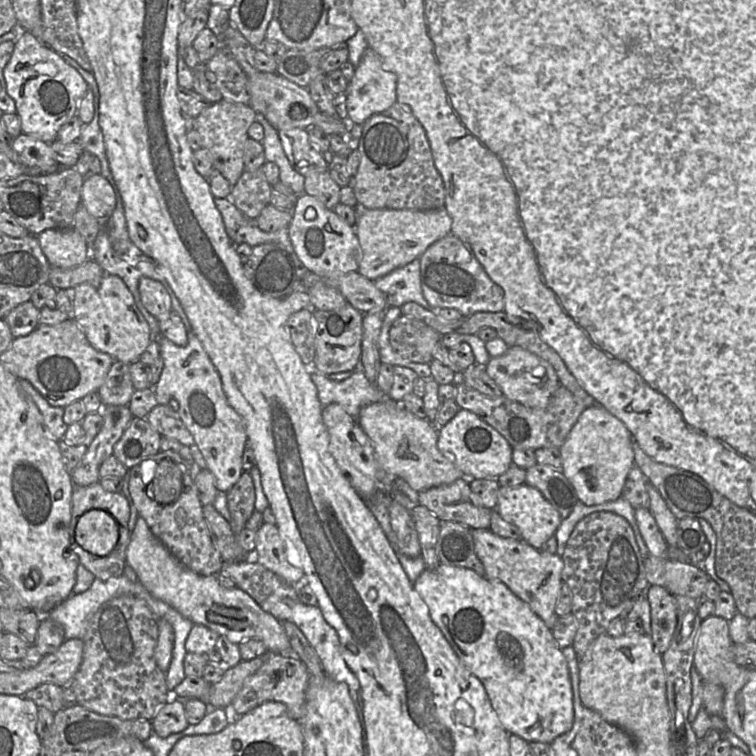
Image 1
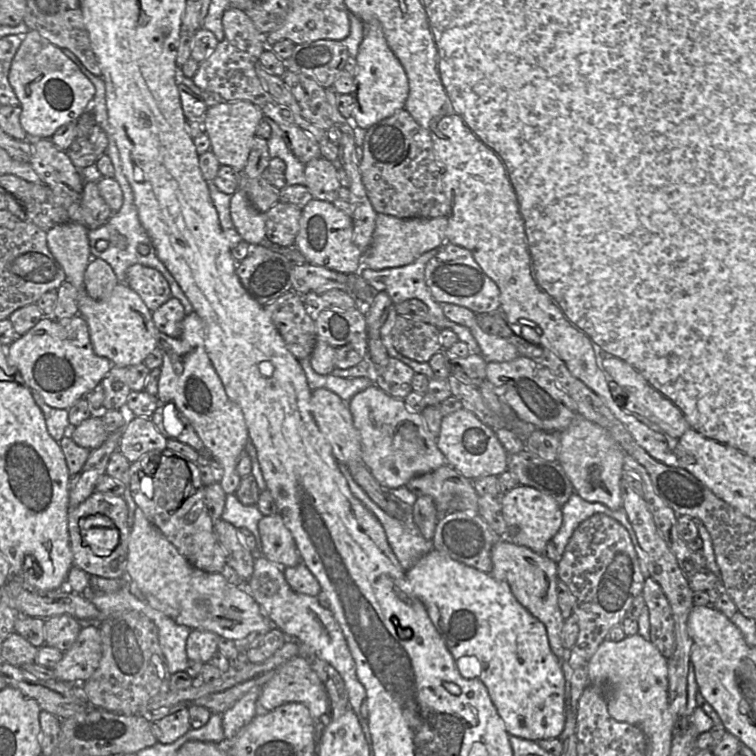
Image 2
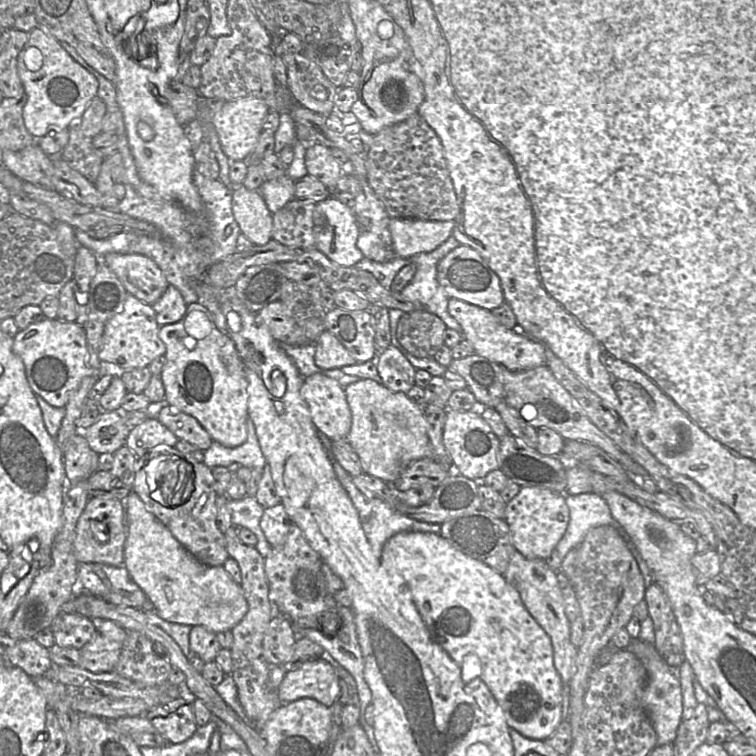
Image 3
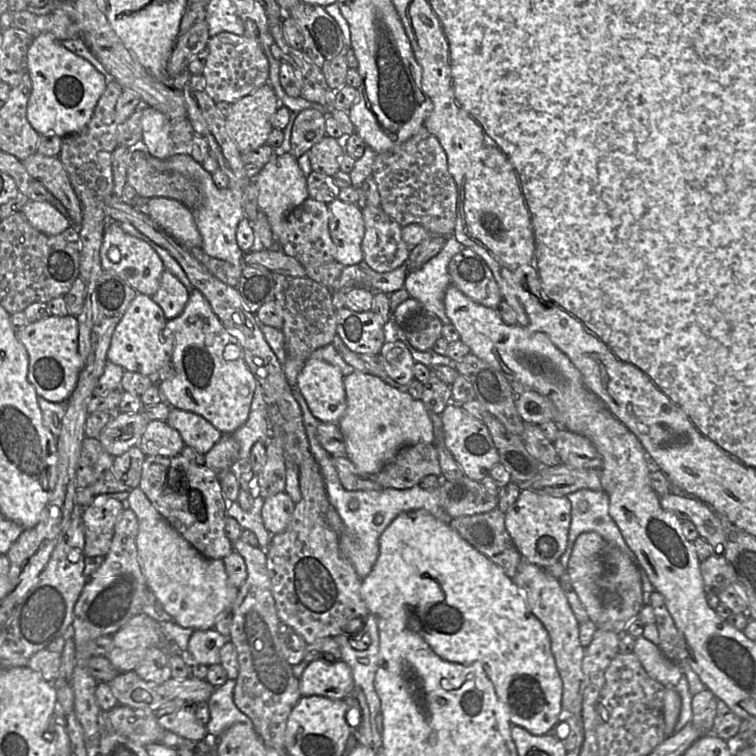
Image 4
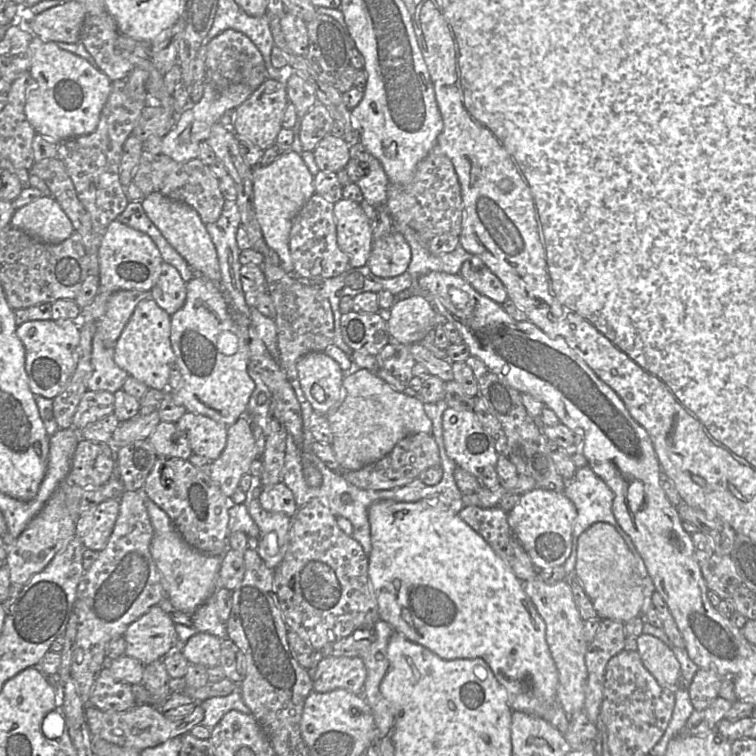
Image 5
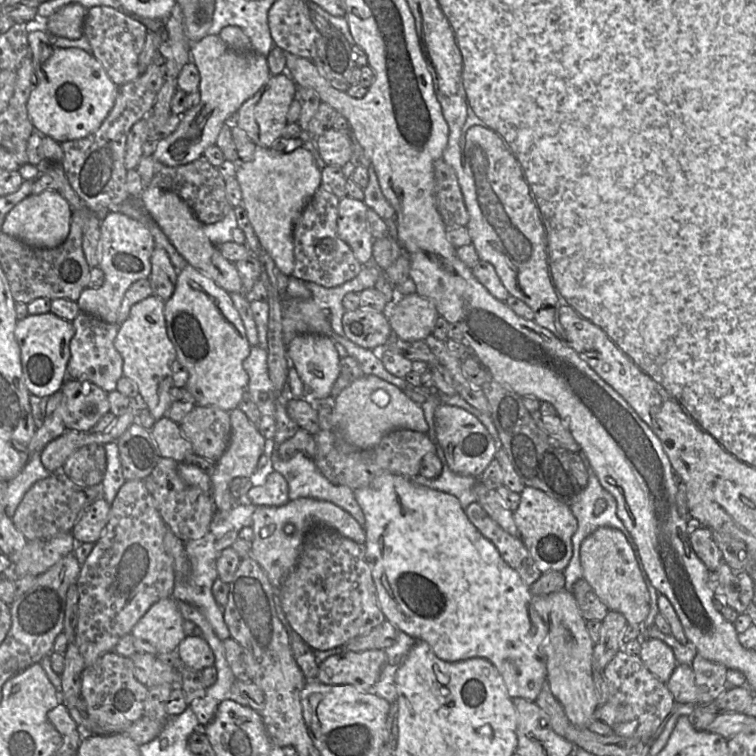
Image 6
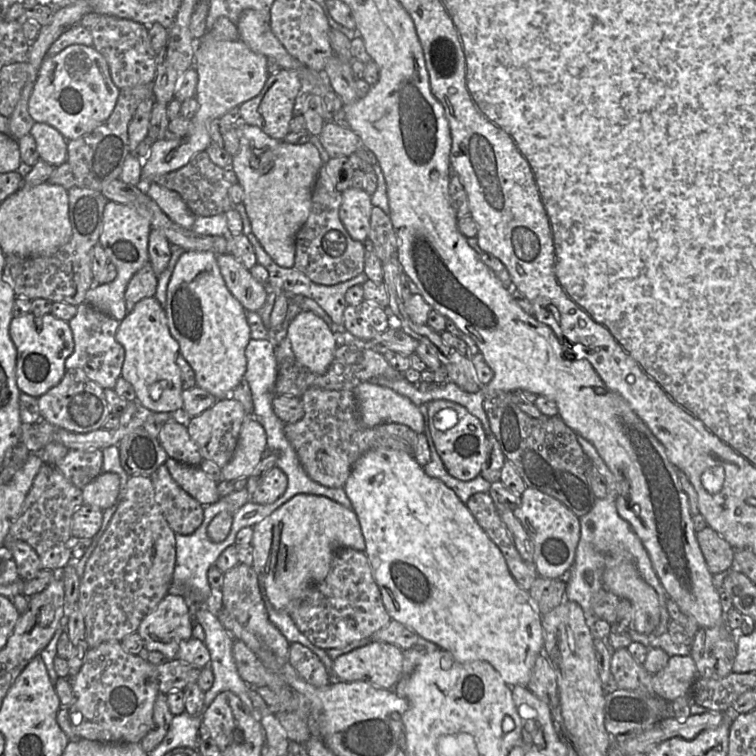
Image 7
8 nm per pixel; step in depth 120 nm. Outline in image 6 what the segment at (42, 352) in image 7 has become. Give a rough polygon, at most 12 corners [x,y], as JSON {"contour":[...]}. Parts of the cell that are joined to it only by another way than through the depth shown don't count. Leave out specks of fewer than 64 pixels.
{"contour":[[52,312],[18,320],[30,394],[49,397],[66,379],[71,321]]}

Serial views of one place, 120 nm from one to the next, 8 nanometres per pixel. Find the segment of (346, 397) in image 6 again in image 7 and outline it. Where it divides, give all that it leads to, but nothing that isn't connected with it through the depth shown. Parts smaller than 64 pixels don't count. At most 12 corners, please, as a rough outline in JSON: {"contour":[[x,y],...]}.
{"contour":[[370,381],[353,392],[366,427],[399,423],[424,432],[409,398]]}

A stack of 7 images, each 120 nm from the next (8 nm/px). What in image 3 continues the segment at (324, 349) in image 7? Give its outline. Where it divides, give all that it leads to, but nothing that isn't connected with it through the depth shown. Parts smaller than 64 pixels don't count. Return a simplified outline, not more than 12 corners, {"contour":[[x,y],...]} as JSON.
{"contour":[[322,373],[301,395],[316,428],[346,438],[351,412],[344,388]]}

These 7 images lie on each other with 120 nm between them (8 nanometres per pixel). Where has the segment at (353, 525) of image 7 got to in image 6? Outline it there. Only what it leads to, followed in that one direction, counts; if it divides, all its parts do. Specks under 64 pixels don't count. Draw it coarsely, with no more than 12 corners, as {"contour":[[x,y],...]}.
{"contour":[[329,501],[257,506],[252,557],[274,589],[318,525],[357,543],[364,527]]}

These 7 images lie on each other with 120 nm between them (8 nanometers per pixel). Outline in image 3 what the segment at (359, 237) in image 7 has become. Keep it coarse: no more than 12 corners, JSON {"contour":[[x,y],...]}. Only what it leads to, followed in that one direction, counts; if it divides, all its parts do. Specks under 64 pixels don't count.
{"contour":[[316,203],[315,248],[341,266],[364,258],[354,210]]}

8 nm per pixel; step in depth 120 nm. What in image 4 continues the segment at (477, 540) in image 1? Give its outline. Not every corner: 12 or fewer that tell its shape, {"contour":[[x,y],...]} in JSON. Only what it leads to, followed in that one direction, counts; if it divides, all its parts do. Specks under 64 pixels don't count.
{"contour":[[523,559],[512,580],[548,631],[574,714],[586,649],[558,579]]}

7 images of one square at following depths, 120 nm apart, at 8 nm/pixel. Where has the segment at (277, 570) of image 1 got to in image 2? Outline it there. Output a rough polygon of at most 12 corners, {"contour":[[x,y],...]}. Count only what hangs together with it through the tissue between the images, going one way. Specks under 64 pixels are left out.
{"contour":[[278,512],[258,528],[262,554],[282,568],[302,561]]}

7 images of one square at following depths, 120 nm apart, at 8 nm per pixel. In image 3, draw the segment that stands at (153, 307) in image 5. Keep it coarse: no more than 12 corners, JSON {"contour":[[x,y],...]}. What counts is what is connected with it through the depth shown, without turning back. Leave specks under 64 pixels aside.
{"contour":[[128,294],[100,360],[125,370],[166,353],[153,305]]}

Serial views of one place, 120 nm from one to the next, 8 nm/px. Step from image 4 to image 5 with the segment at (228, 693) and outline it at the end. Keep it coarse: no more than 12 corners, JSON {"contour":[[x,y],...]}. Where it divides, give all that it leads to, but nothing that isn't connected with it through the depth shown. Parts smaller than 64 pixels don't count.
{"contour":[[239,689],[200,703],[210,730],[230,710],[250,714]]}

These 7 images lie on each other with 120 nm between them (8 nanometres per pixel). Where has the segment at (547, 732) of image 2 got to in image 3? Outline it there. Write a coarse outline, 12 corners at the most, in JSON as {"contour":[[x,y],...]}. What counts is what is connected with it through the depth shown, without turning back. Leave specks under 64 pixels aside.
{"contour":[[440,533],[381,563],[432,639],[479,677],[508,726],[562,721],[550,637],[516,588]]}

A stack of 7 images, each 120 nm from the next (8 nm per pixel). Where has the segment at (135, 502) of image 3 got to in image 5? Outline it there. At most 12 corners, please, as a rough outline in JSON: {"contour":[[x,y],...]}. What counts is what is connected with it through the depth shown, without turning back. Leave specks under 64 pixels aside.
{"contour":[[148,497],[166,596],[192,615],[220,587],[222,556],[185,541]]}

